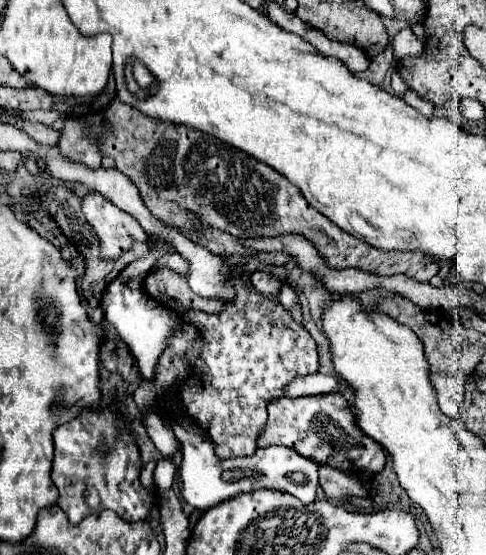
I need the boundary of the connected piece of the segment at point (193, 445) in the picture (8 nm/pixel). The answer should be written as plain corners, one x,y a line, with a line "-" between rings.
174,395
164,397
170,405
170,425
172,431
180,443
182,461
178,467
178,487
184,497
184,501
192,509
206,511
222,501
228,501
240,493
256,491
256,489
276,489
290,493
298,497
302,503
312,503
316,499
318,489
318,465
314,461
308,461
306,457
300,457
292,449
284,447
268,447
268,449
256,449
252,457
238,457
238,459
218,459
212,447
212,439
206,435
204,429
198,427
198,423
188,415
186,411
178,407

